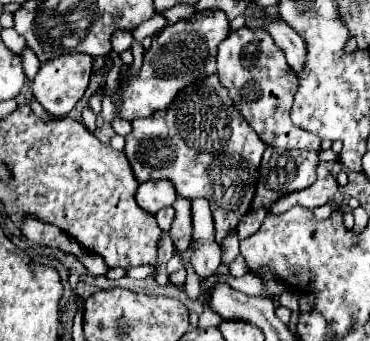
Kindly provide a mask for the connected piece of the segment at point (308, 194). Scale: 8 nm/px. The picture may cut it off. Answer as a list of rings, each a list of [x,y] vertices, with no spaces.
[[[320,166],[318,168],[318,180],[312,186],[308,186],[304,190],[298,190],[298,192],[290,192],[284,198],[280,196],[270,206],[270,210],[274,210],[276,214],[282,214],[282,212],[288,212],[292,206],[318,208],[318,206],[330,204],[334,200],[336,192],[338,192],[336,178],[330,174],[330,170],[326,166]]]

